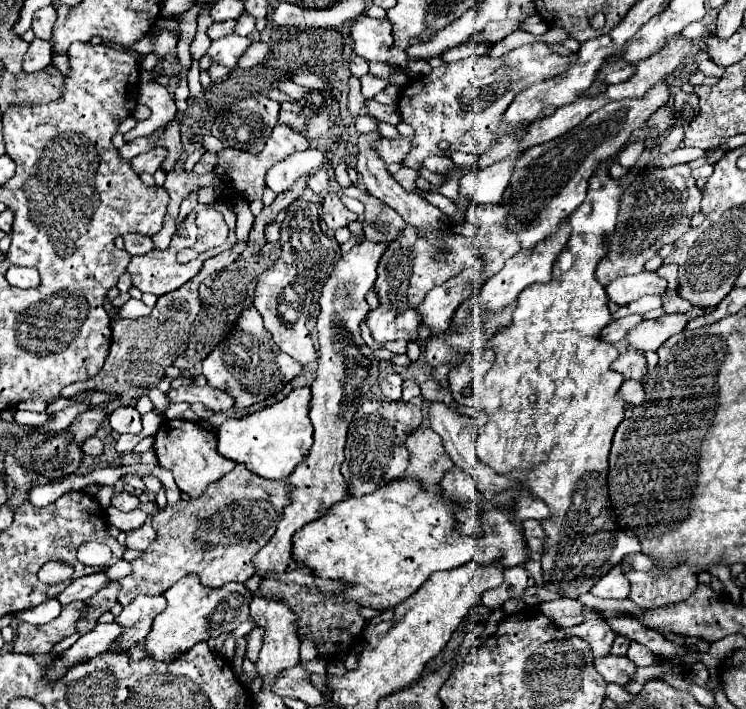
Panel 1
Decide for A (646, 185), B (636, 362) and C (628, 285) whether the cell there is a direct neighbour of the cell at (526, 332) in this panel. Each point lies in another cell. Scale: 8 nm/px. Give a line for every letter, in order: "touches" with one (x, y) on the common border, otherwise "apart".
A: touches (606, 243)
B: touches (616, 371)
C: touches (606, 294)

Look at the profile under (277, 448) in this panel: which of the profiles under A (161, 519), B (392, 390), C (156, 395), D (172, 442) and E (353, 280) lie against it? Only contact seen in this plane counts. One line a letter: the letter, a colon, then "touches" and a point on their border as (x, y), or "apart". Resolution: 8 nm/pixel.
A: touches (257, 475)
B: apart
C: apart
D: touches (219, 453)
E: touches (312, 434)

